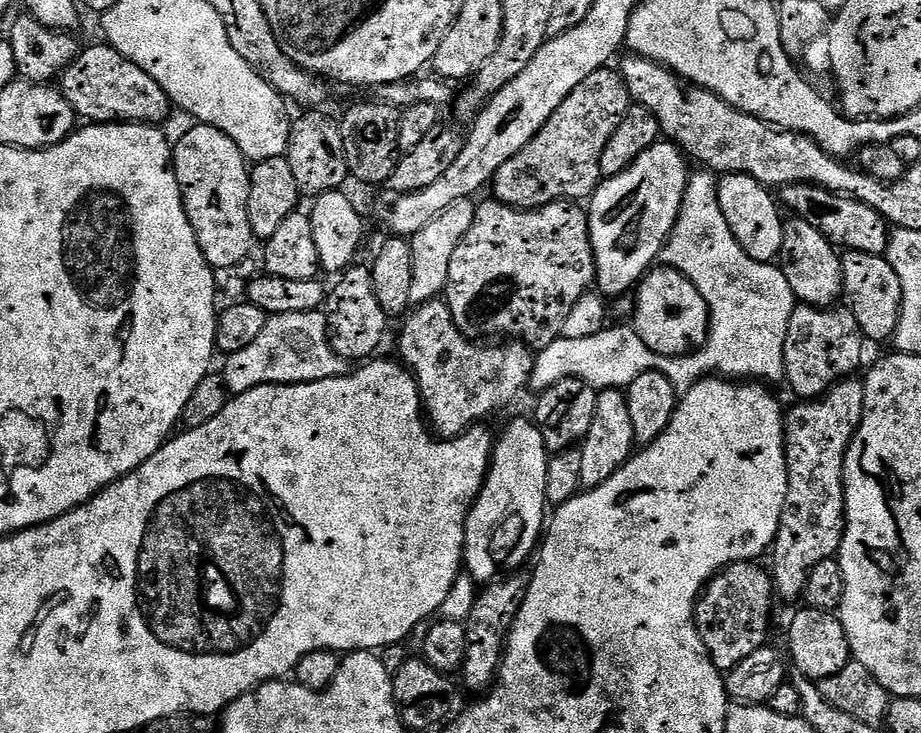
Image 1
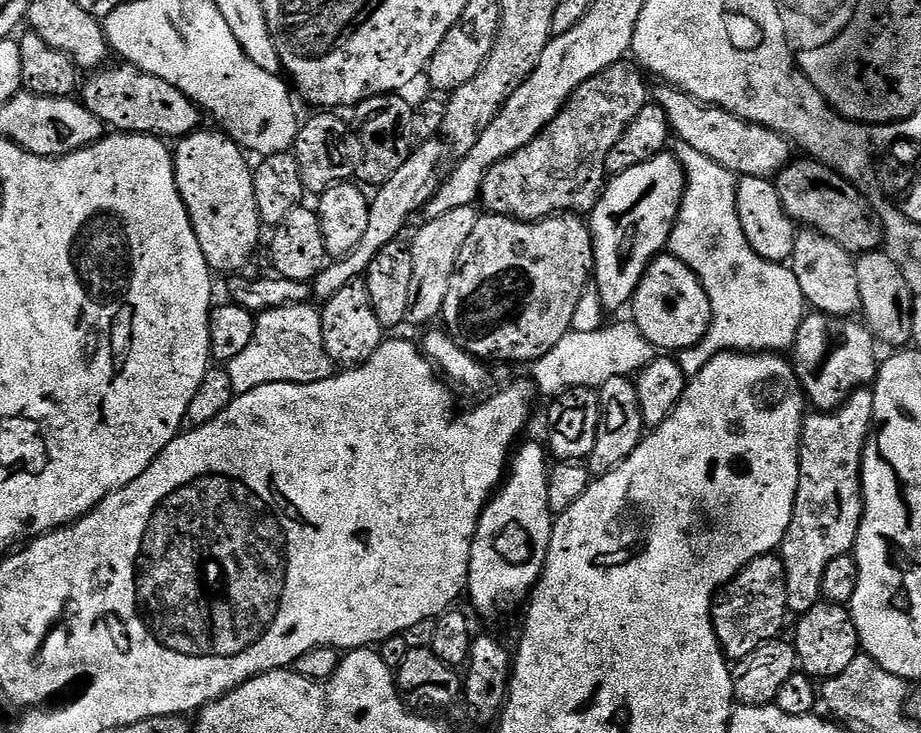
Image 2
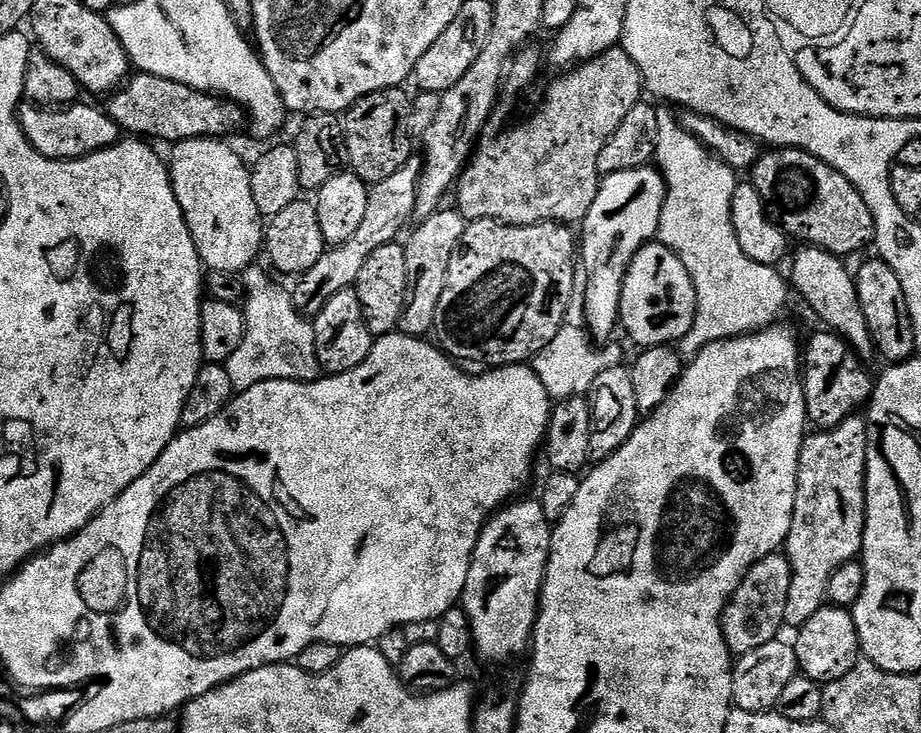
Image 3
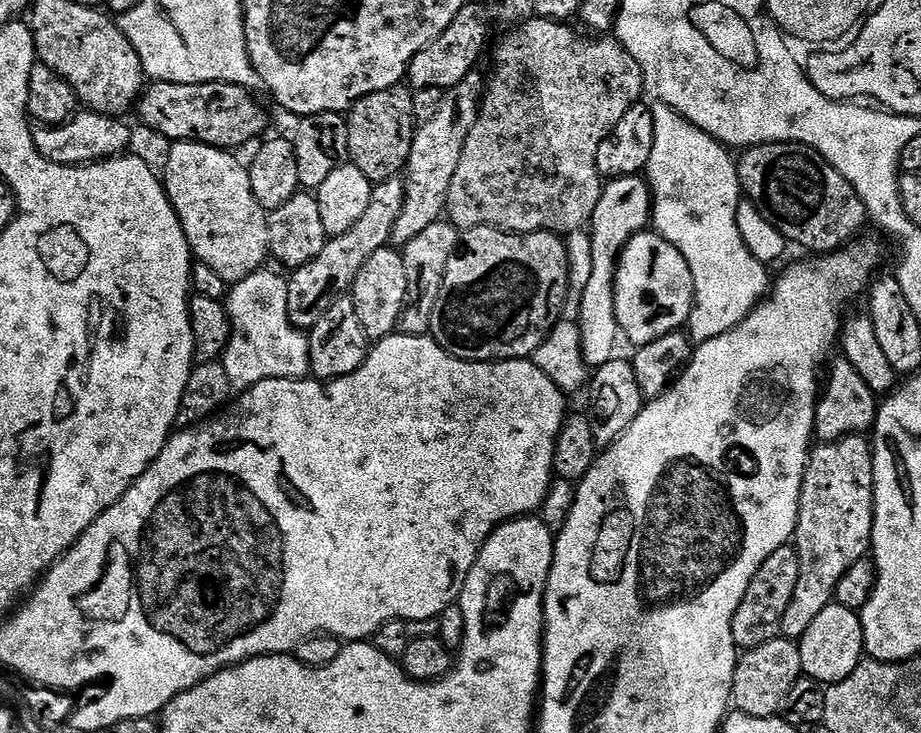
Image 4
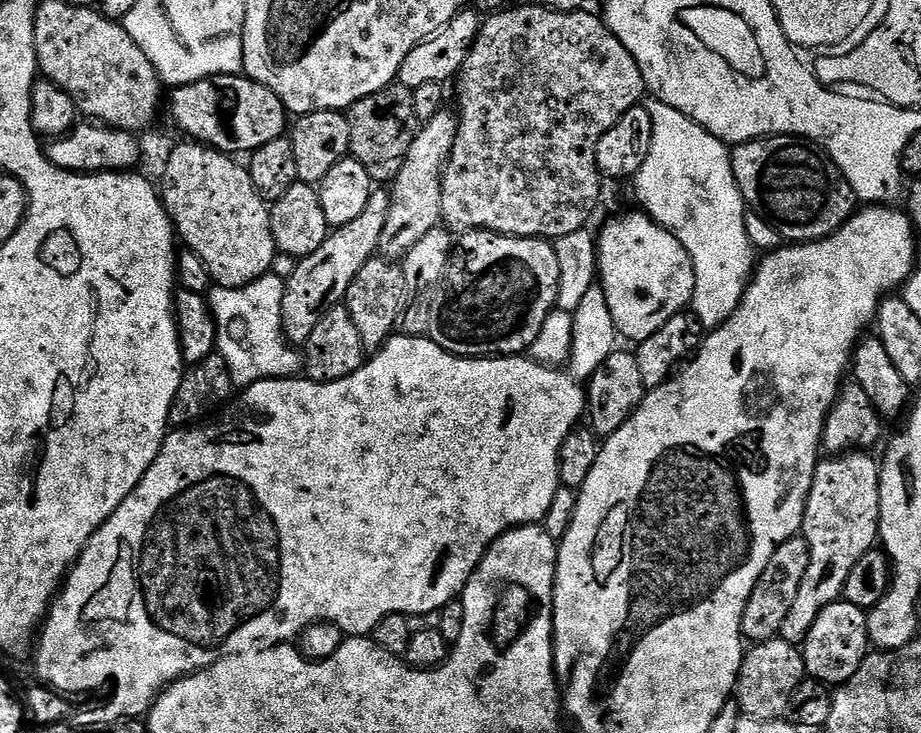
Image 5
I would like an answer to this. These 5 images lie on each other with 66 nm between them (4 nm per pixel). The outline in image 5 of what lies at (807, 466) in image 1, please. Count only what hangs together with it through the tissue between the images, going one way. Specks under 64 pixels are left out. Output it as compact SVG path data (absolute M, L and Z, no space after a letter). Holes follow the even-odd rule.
M857 450L817 463L804 511L802 535L810 546L810 566L806 566L806 578L802 578L802 586L798 586L798 594L778 633L779 639L797 646L803 645L818 614L843 597L846 578L850 578L850 570L858 566L858 558L877 547L880 535L880 464L877 457L875 460L867 451Z

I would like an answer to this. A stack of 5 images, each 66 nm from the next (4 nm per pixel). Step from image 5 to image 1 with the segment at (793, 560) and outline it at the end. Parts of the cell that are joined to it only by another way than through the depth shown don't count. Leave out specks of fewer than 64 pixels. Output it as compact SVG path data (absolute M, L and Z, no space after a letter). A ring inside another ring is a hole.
M745 562L724 568L704 587L696 601L696 629L714 666L722 674L727 674L742 662L742 658L750 658L754 650L769 643L768 623L772 620L774 589L769 569L758 565Z

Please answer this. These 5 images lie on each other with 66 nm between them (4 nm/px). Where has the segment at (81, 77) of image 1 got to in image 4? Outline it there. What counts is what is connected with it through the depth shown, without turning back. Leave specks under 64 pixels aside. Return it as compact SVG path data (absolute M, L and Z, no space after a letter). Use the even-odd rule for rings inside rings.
M157 80L145 87L139 101L140 120L168 142L195 142L225 150L256 139L266 128L268 116L249 89L216 81L206 84L179 84Z

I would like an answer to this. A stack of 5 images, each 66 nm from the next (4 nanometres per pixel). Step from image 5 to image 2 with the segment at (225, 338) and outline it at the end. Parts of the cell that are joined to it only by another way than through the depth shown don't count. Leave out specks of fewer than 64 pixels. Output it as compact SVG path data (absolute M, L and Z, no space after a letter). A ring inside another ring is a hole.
M311 303L291 304L271 308L256 316L250 344L238 358L227 361L230 386L233 393L249 392L258 386L286 382L287 384L313 384L334 374L332 359L322 346L320 314Z

